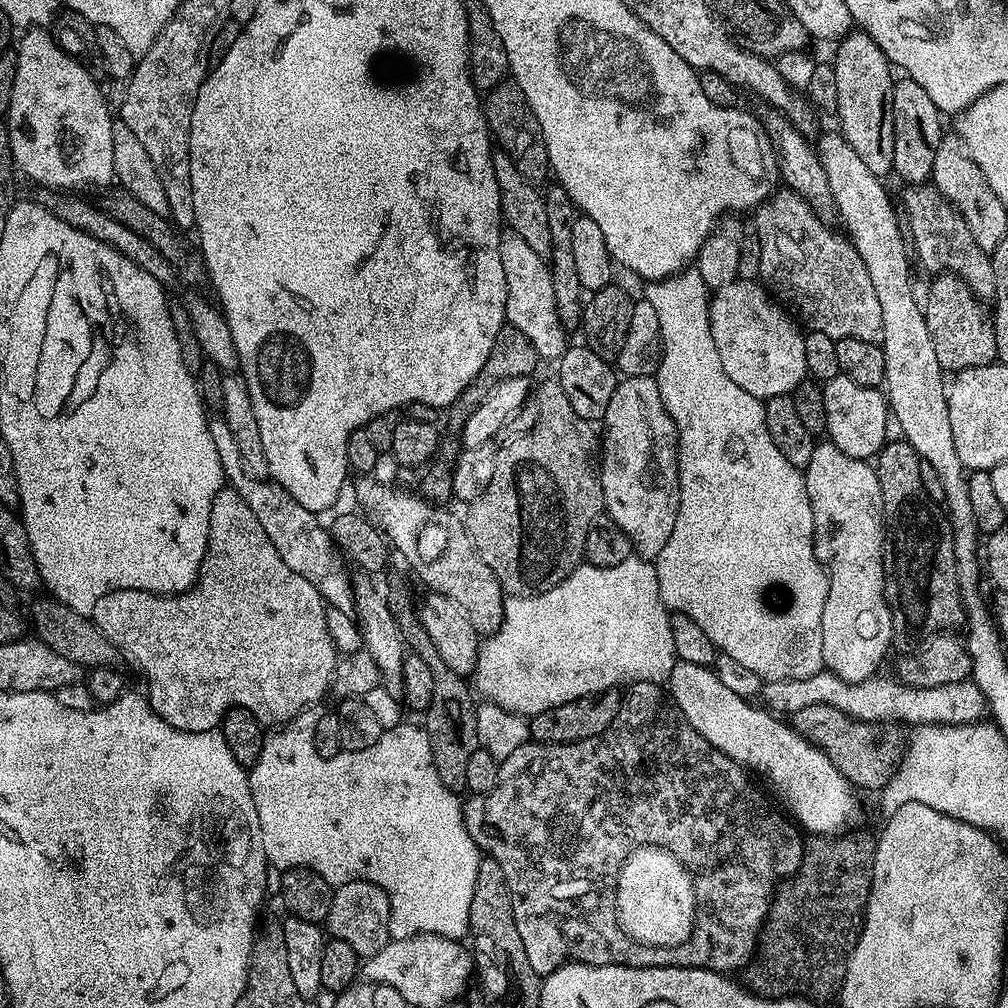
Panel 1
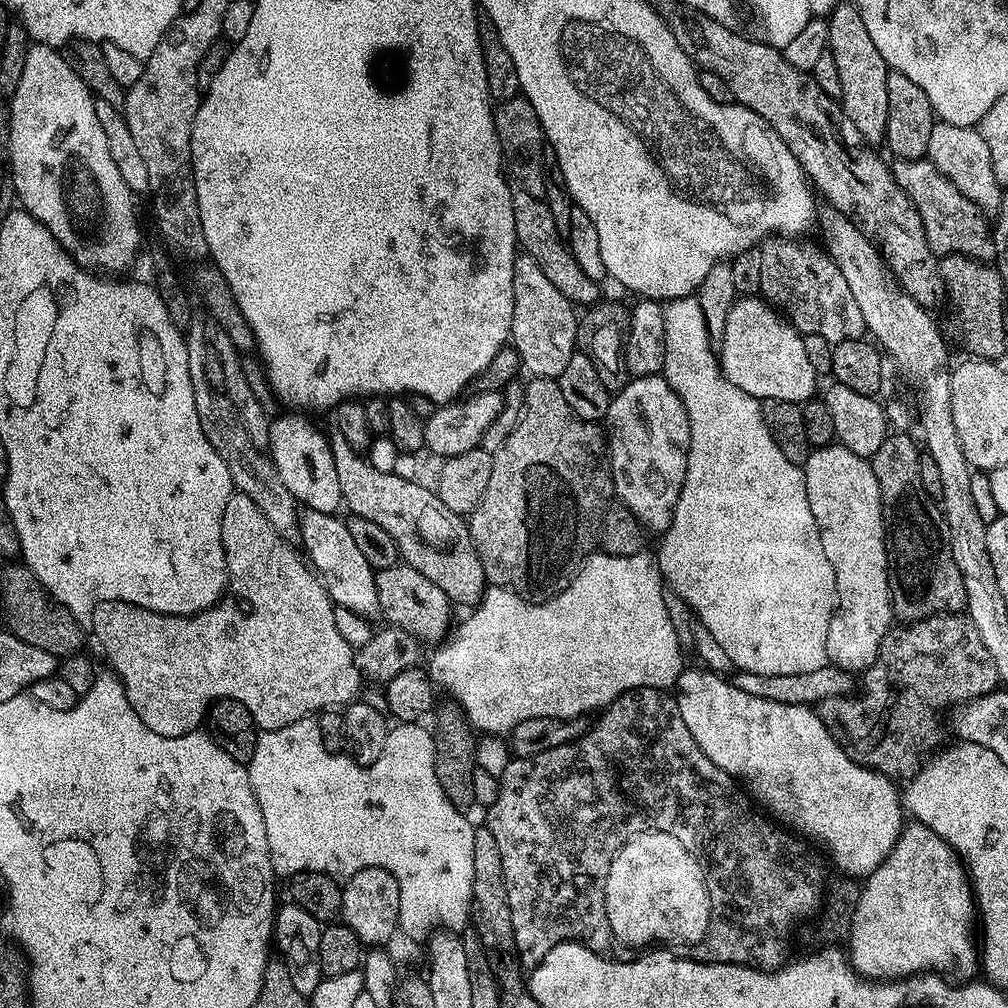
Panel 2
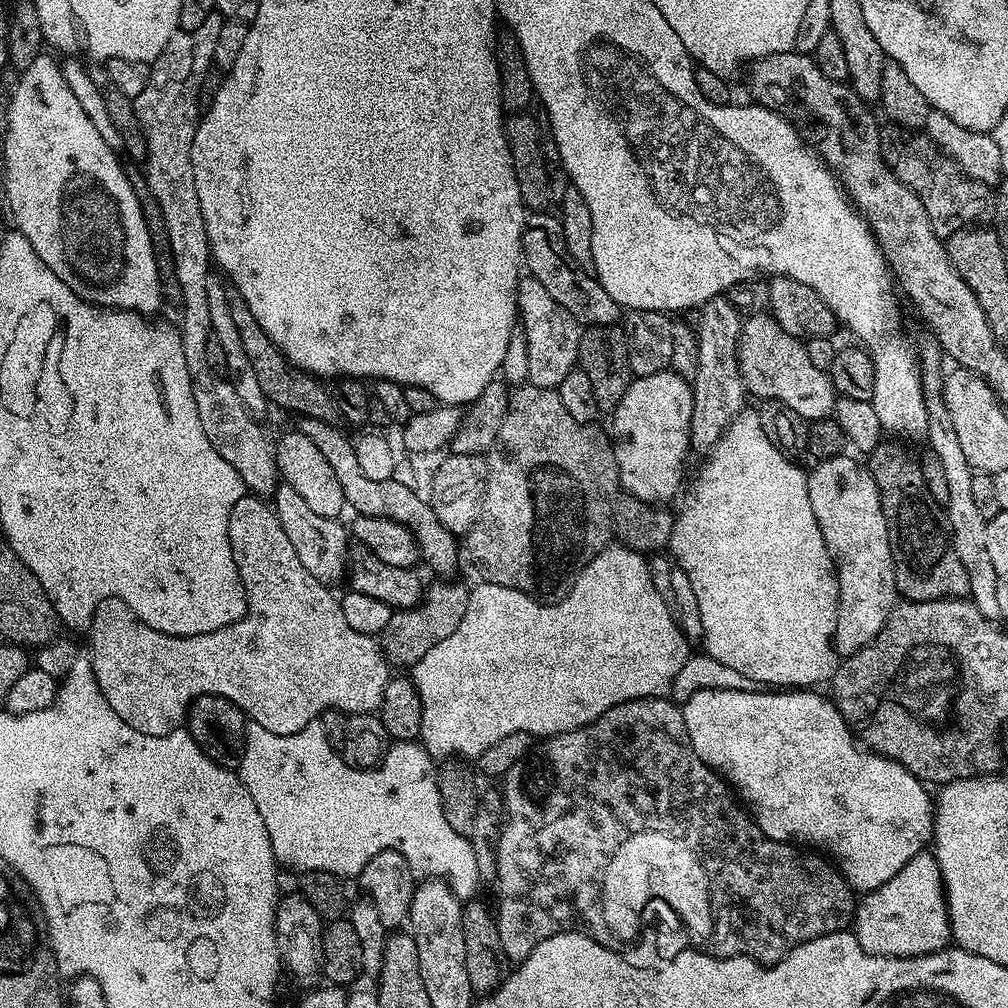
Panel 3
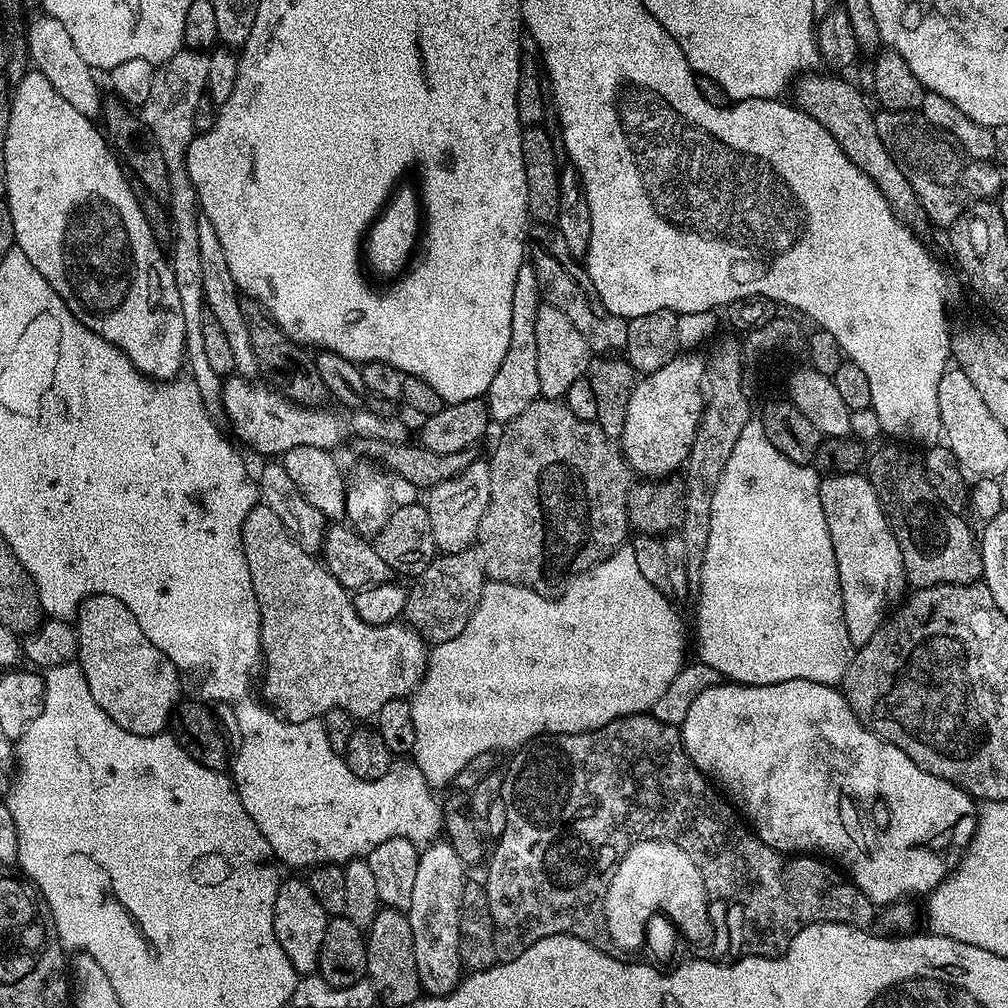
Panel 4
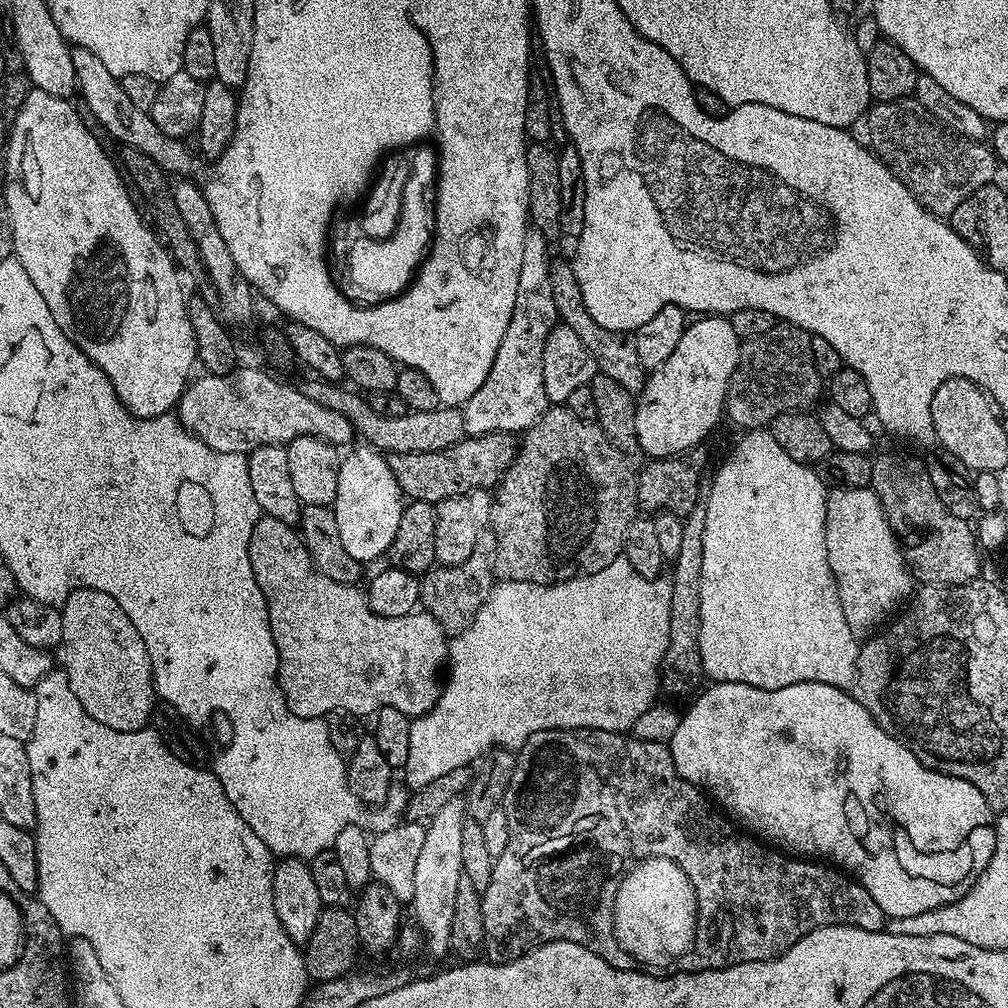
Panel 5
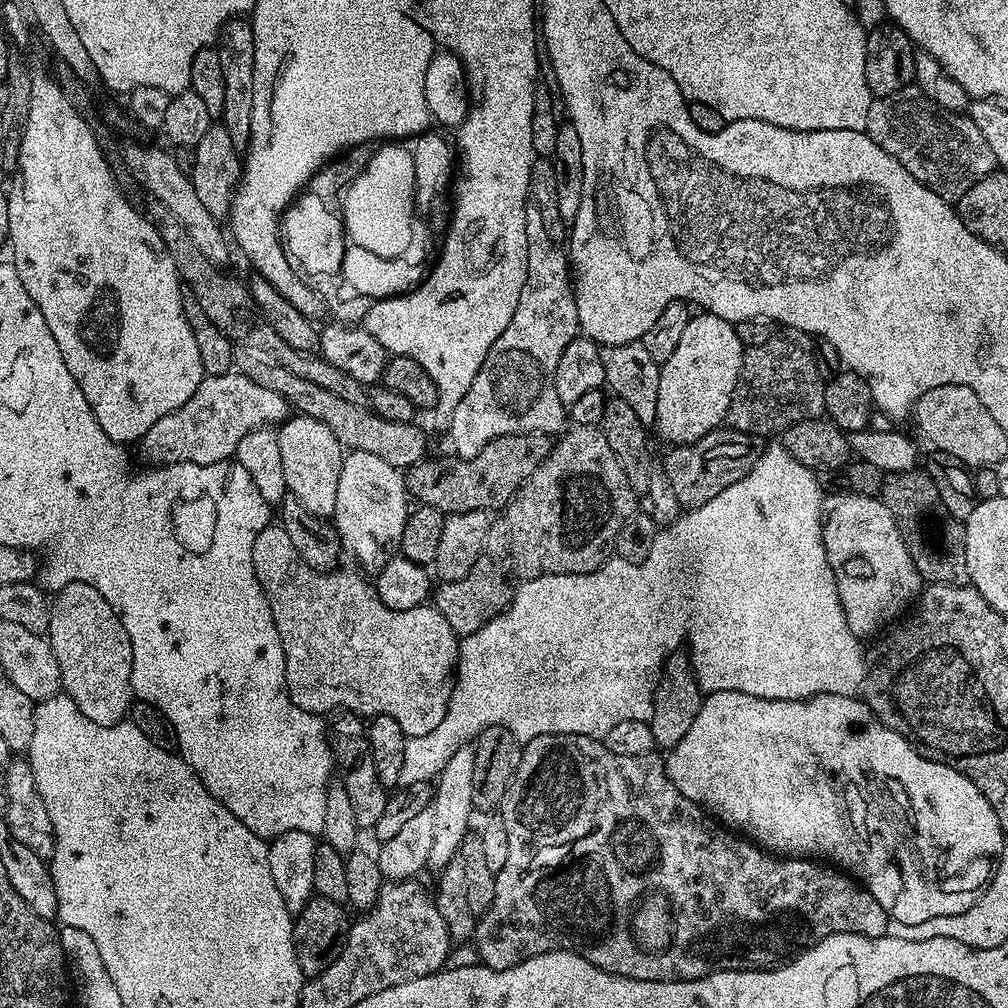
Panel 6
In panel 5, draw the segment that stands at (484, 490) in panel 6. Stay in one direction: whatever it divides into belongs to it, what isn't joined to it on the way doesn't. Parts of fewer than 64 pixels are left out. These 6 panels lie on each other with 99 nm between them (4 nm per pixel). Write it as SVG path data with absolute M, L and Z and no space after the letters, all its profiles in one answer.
M491 432L485 436L468 436L446 450L411 452L410 454L387 453L387 462L397 479L403 495L409 501L421 500L433 506L451 496L461 496L475 488L492 490L512 465L518 440L511 432Z

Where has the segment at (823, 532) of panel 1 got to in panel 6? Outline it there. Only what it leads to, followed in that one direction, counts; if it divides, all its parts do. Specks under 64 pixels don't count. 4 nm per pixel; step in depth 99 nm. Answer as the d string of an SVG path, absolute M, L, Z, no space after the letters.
M836 490L833 493L833 496L831 493L824 497L822 523L824 525L824 549L826 558L834 570L836 593L842 602L842 610L846 614L846 626L850 626L853 634L861 638L872 635L875 637L877 633L887 629L897 619L895 616L908 603L911 605L919 597L922 591L922 581L914 566L914 558L910 558L910 550L906 550L902 542L902 534L898 530L896 519L890 514L883 500L843 490Z

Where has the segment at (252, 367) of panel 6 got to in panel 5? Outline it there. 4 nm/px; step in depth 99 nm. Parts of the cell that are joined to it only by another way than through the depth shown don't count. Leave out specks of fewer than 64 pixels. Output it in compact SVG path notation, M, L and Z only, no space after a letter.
M308 378L305 384L299 385L299 390L302 394L306 394L306 398L312 398L314 402L342 414L342 418L352 423L353 433L365 445L371 445L381 453L410 454L446 450L465 439L464 414L459 407L441 406L429 412L408 412L405 416L398 418L382 418L382 414L374 414L374 410L370 410L367 399L359 391L340 387L344 386L331 380Z

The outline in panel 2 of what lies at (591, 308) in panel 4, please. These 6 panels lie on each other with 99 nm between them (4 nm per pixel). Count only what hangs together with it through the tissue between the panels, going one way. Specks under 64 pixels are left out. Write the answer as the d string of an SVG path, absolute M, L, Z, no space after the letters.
M513 187L512 209L516 243L522 249L523 255L534 258L534 262L542 266L542 274L546 274L546 278L550 278L550 283L557 290L562 290L562 294L566 294L566 298L572 301L573 305L591 306L597 303L601 299L601 285L586 278L586 274L578 270L578 262L574 262L574 254L568 249L565 237L558 230L558 226L554 226L554 214L550 214L547 203L526 194L526 190Z

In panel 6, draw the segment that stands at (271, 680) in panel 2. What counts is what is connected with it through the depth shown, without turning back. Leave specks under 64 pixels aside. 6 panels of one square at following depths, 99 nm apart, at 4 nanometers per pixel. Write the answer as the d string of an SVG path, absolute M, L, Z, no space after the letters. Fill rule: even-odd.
M276 522L269 523L258 538L254 538L252 561L254 574L270 602L278 638L282 638L284 687L293 704L317 714L345 708L359 712L365 718L389 716L402 726L407 737L430 734L430 730L446 718L456 678L456 663L460 660L460 640L435 606L390 610L359 571L315 572L302 562L302 554L298 554L294 542L290 542L290 534ZM86 582L67 584L55 593L50 604L50 622L46 633L50 646L54 650L54 658L58 658L60 682L63 695L70 697L74 706L90 718L90 722L98 722L102 726L121 723L129 715L129 708L134 703L132 695L132 643L126 634L126 626L118 618L118 614L98 594L94 586L86 586Z

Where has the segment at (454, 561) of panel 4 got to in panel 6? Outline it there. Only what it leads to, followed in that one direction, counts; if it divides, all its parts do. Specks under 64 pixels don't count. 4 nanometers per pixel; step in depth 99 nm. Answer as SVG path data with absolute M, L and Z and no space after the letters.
M493 519L486 534L486 542L478 562L470 574L461 580L441 583L434 592L434 606L450 622L457 637L463 638L477 632L486 622L490 622L498 613L508 607L510 587L504 581L504 559L510 556L510 533L503 519Z

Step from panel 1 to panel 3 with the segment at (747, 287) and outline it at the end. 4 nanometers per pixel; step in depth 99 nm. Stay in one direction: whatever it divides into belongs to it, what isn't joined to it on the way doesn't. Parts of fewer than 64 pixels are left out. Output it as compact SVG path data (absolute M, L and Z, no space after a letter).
M771 314L747 317L740 325L740 345L736 351L744 387L760 396L761 401L781 400L798 410L809 422L827 420L836 411L838 393L827 372L818 370L810 362L810 354L803 339L786 334Z

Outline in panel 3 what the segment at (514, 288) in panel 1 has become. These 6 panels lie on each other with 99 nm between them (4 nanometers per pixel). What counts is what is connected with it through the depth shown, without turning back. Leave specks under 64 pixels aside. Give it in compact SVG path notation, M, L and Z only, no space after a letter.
M530 274L525 275L516 285L516 310L530 358L527 383L539 388L559 389L562 378L566 378L566 374L570 374L577 367L580 358L581 325L576 323L565 308L558 306L558 302L550 298L546 286L542 286L542 282L538 282Z

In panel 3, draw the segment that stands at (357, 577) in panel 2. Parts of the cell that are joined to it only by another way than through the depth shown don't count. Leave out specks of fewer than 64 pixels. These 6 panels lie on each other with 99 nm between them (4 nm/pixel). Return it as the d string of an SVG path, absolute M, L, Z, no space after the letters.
M279 483L270 500L271 507L276 510L278 522L282 522L282 530L286 530L286 538L290 538L290 546L294 546L294 554L302 561L302 566L314 574L323 584L335 585L335 580L343 581L348 567L348 553L350 551L350 532L344 528L335 516L314 514L310 506L294 490L294 486Z

